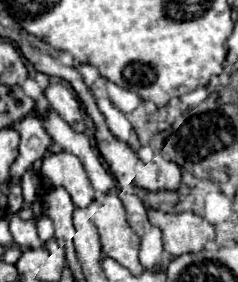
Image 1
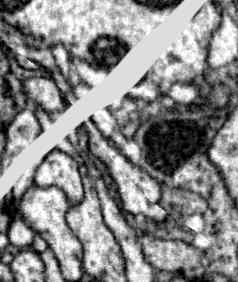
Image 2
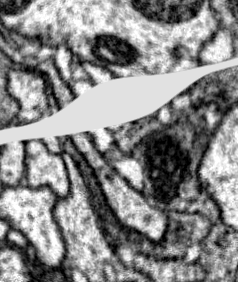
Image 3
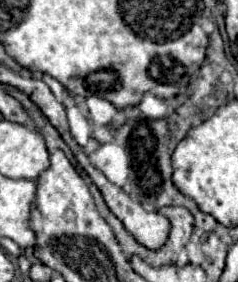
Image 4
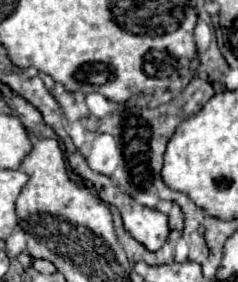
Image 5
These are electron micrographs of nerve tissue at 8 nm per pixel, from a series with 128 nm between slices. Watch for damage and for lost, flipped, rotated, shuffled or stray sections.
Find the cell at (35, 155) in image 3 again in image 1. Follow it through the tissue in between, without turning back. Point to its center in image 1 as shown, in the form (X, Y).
(61, 169)

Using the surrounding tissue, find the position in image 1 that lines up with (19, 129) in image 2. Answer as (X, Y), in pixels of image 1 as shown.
(27, 140)

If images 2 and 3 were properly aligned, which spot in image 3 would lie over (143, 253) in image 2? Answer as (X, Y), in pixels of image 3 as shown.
(140, 264)

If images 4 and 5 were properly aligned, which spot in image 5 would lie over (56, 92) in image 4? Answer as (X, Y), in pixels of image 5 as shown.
(54, 83)

